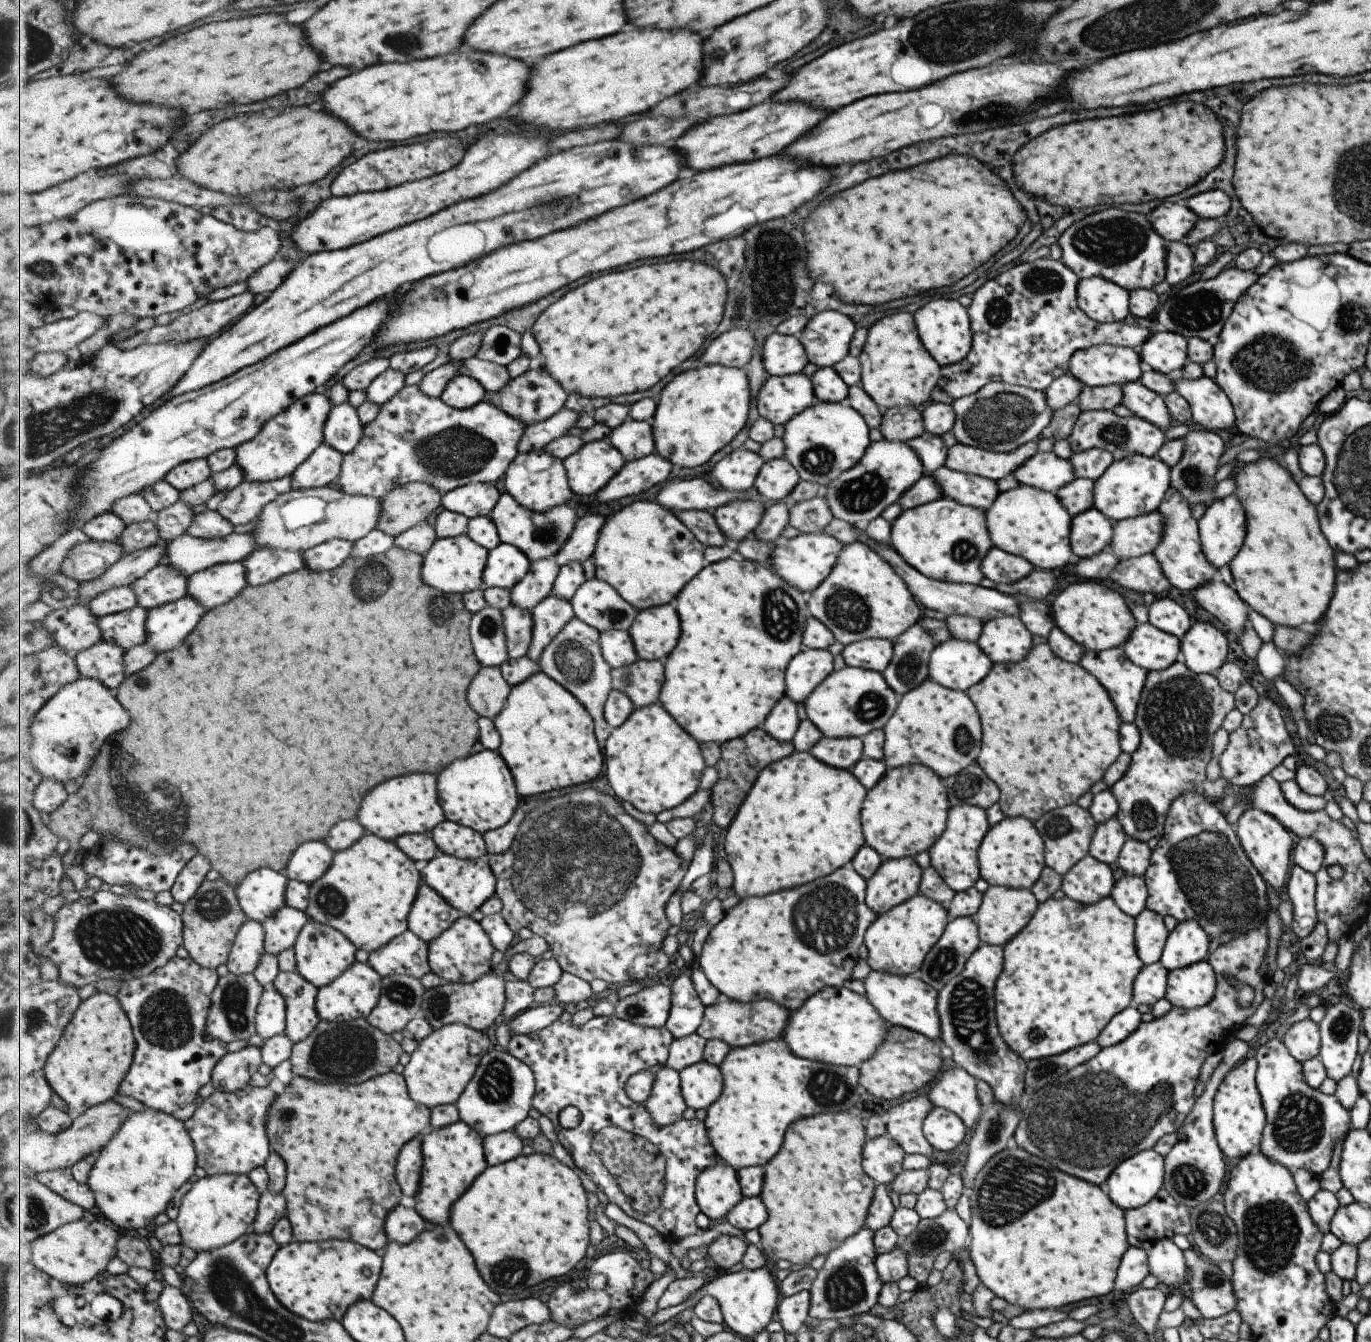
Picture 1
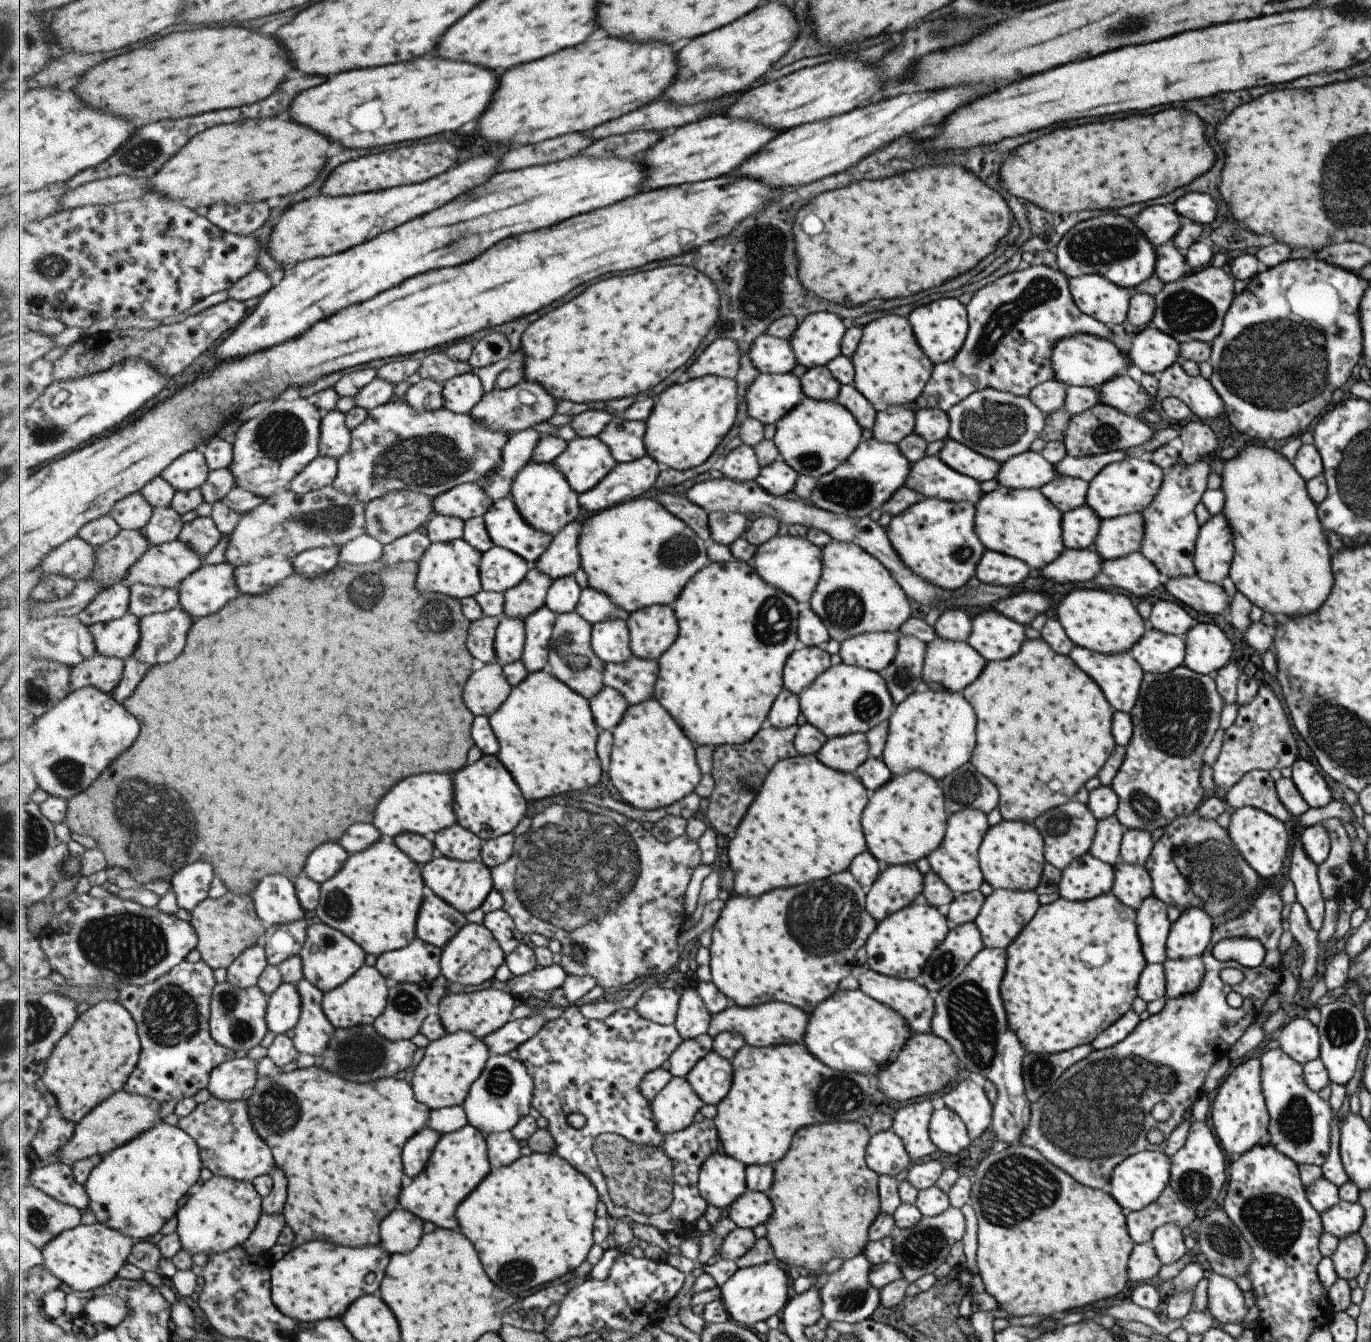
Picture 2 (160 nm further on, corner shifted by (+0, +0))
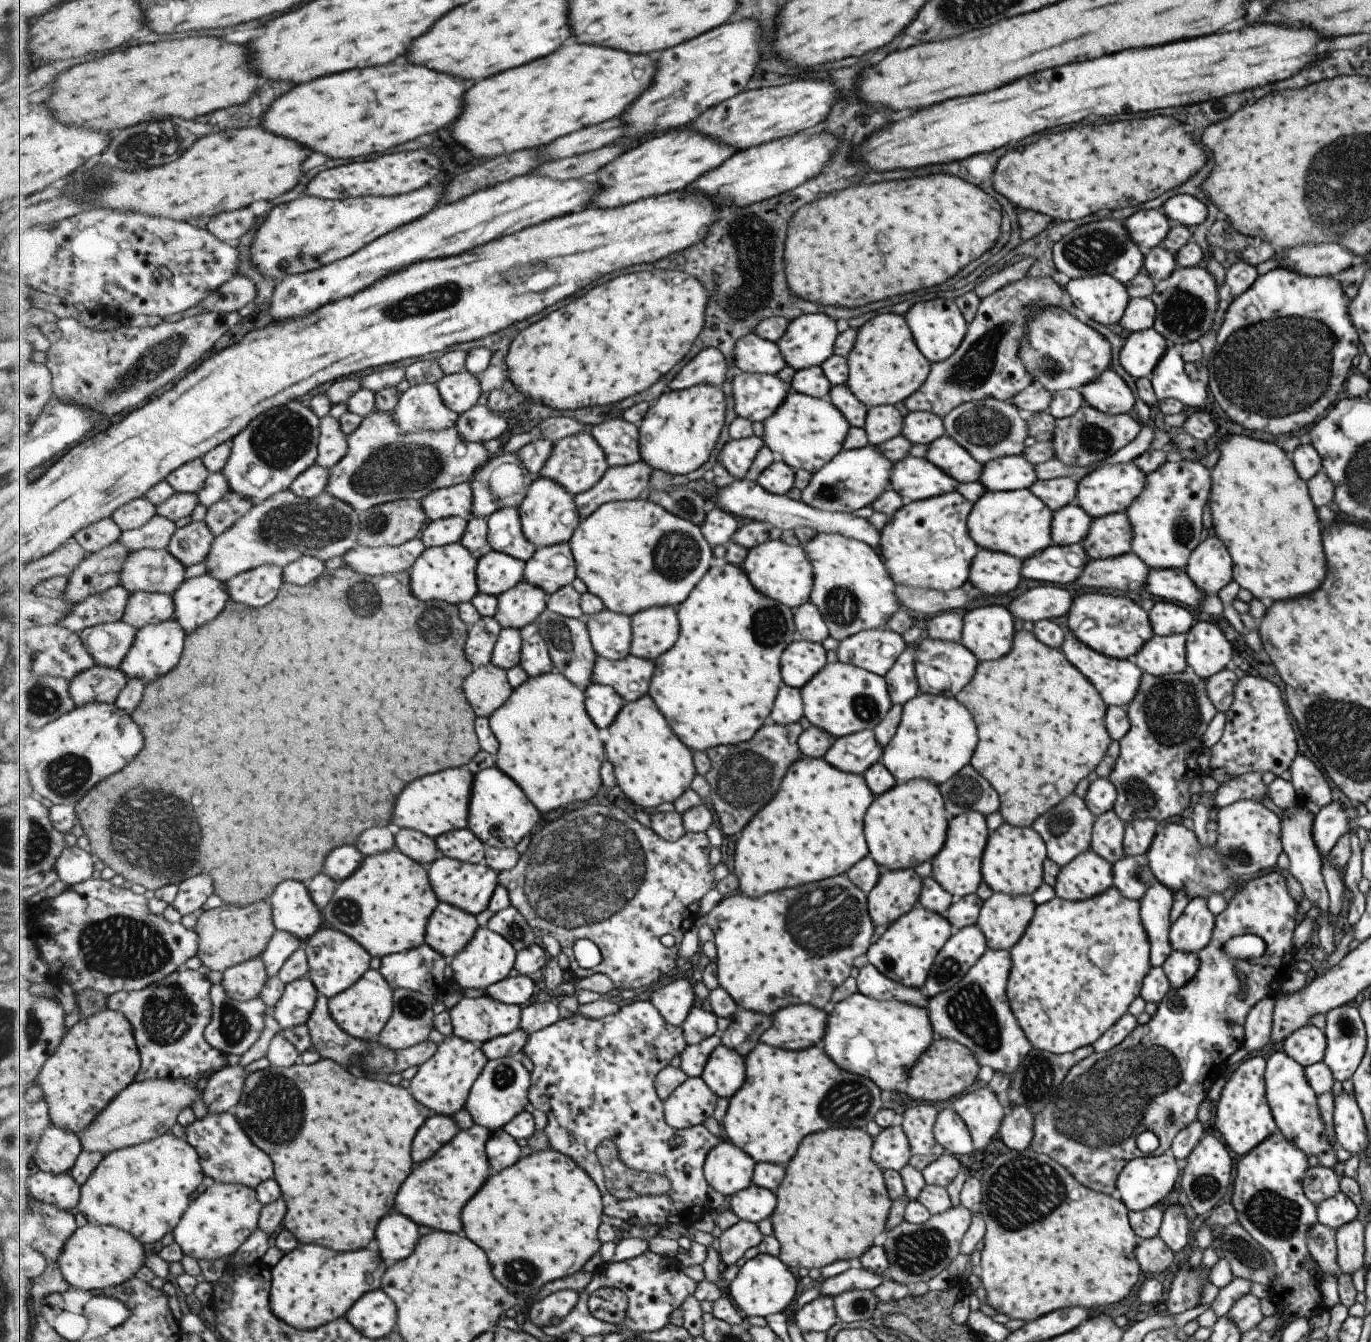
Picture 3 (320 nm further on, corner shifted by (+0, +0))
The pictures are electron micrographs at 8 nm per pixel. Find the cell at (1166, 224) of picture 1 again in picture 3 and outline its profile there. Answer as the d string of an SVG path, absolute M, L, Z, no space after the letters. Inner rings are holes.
M1139 210L1128 216L1122 225L1129 238L1138 246L1141 254L1149 252L1165 238L1171 221L1161 210Z

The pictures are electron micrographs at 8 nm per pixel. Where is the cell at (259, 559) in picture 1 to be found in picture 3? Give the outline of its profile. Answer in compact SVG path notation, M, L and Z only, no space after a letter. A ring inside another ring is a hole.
M261 565L226 582L231 599L253 608L271 604L284 583L283 569L276 565Z

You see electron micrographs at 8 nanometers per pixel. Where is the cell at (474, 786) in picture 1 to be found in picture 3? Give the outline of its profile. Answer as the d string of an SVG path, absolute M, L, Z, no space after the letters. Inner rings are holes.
M497 765L475 775L468 828L489 847L514 849L525 836L535 833L541 822L541 812L520 784Z

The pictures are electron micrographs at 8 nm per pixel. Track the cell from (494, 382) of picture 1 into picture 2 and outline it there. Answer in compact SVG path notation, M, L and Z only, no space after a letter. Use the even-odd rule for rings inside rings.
M433 351L432 354L426 356L421 360L418 374L423 379L433 379L446 383L451 378L463 373L477 372L472 368L469 362L455 362L451 360L446 354L439 354Z

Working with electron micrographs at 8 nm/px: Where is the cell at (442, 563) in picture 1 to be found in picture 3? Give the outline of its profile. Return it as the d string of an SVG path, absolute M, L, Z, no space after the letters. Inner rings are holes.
M460 542L442 547L426 548L409 570L412 580L412 593L425 602L438 600L457 606L472 602L481 593L477 576L479 563L479 559L473 556L473 553Z

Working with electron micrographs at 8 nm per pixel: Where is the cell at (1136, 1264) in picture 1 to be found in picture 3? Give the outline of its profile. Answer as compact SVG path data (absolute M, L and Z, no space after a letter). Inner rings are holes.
M1159 1235L1148 1239L1139 1239L1134 1250L1140 1270L1151 1274L1163 1272L1175 1258L1173 1253L1163 1244Z

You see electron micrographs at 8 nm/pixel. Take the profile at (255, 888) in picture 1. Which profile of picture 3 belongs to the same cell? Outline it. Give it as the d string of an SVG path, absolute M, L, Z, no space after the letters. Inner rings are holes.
M287 880L271 896L274 923L279 930L290 932L304 943L311 939L323 924L323 910L313 900L308 885Z

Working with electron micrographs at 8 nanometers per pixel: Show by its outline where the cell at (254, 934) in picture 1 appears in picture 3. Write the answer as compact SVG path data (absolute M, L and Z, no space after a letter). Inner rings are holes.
M263 956L239 963L223 973L221 984L231 998L250 1001L259 998L268 982L268 972Z

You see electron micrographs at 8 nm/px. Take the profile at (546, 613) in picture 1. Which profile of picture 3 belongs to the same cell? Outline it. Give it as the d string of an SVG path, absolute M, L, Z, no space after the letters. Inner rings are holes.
M531 623L520 630L523 633L522 661L520 665L531 677L554 672L554 662L547 642L539 630L538 624Z

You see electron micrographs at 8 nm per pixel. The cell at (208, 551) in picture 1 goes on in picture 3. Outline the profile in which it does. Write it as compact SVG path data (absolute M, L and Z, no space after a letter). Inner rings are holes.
M167 549L129 553L120 574L120 584L131 594L145 591L173 596L185 579L186 566Z

